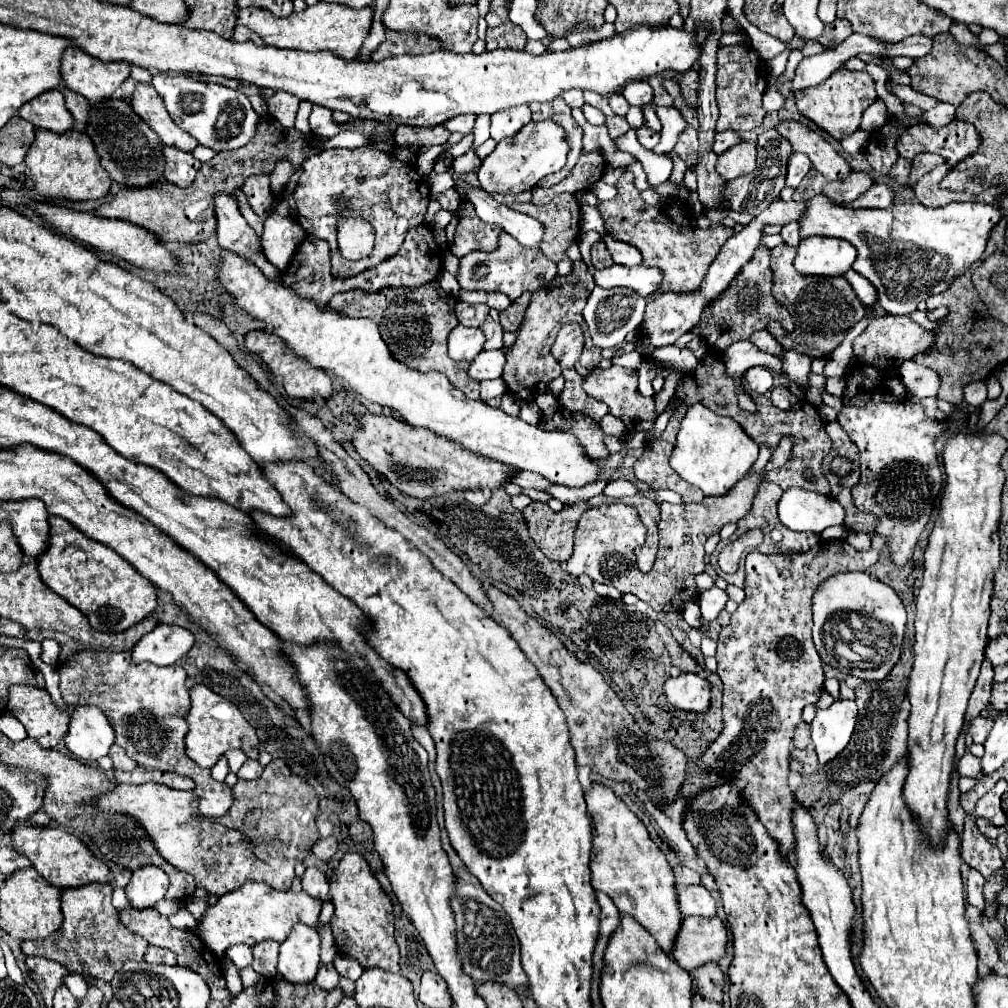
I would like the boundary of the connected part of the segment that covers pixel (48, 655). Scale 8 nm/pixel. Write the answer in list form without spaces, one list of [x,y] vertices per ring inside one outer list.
[[[45,639],[41,643],[41,661],[51,665],[51,667],[57,667],[59,665],[59,643],[55,639]]]

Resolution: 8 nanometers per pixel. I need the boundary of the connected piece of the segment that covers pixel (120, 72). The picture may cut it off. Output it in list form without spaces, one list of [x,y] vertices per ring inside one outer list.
[[[71,45],[61,59],[65,87],[83,95],[91,105],[111,99],[117,87],[129,77],[127,63],[103,63],[77,45]]]

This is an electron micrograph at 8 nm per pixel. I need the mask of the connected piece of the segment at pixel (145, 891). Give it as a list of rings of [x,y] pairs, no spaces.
[[[147,865],[133,873],[129,885],[125,887],[125,893],[131,907],[143,911],[155,907],[155,903],[165,897],[167,889],[169,889],[167,873],[159,867]]]

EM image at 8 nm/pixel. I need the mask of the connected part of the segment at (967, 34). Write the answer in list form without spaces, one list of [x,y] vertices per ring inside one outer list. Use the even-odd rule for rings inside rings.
[[[953,23],[951,27],[953,35],[959,39],[959,43],[967,43],[967,45],[977,45],[977,37],[967,29],[967,25],[961,25],[961,23]]]

